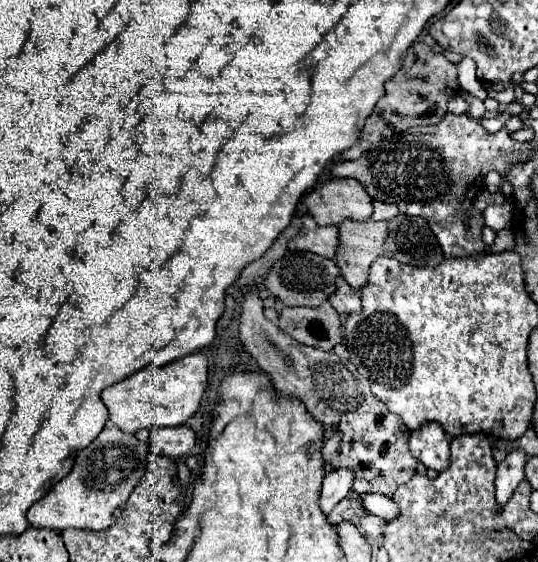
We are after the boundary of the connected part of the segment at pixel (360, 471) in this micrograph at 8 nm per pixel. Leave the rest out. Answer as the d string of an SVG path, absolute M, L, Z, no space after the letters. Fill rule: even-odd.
M299 214L291 226L273 242L273 246L255 262L247 264L241 272L237 284L241 286L245 300L241 302L241 344L259 364L259 368L271 378L273 388L279 394L299 398L307 412L323 424L325 440L321 454L331 468L351 468L355 474L353 490L359 494L379 492L383 496L393 496L393 492L403 486L417 470L419 460L409 452L409 428L403 420L389 412L381 400L377 400L369 388L369 380L357 372L357 368L339 358L335 352L321 352L305 344L297 344L289 334L281 332L273 322L263 316L263 304L253 292L253 280L267 274L269 268L287 252L287 242L299 230Z

